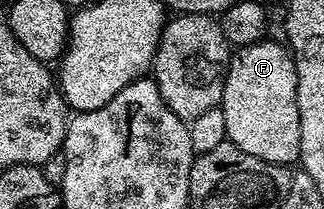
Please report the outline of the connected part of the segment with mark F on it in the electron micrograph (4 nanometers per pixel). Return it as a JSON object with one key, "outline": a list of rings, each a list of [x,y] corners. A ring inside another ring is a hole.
{"outline":[[[264,40],[238,47],[227,63],[227,75],[223,85],[221,109],[225,112],[225,128],[229,141],[237,148],[249,152],[266,162],[293,164],[299,162],[301,152],[301,120],[297,104],[297,68],[294,57],[284,43]]]}

